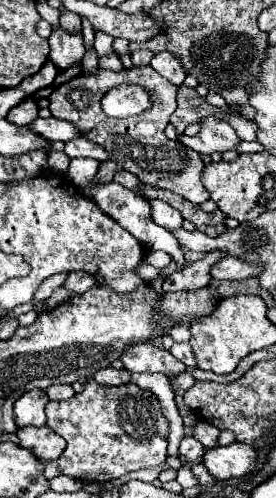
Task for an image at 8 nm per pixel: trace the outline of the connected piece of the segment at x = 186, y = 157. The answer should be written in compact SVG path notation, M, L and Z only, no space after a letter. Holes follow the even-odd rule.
M137 66L123 72L111 72L97 68L89 74L79 74L65 84L59 84L53 94L49 96L49 110L55 118L63 118L73 122L85 138L93 140L95 144L103 146L109 152L109 158L119 162L127 172L135 174L143 184L153 188L171 190L183 198L187 198L191 204L203 204L209 200L209 192L201 184L201 172L205 164L201 162L199 152L187 148L179 140L167 140L163 130L169 123L169 117L177 108L177 89L171 82L161 78L151 66ZM119 84L139 84L143 86L153 100L153 108L139 114L137 118L109 118L101 110L101 98L107 90Z

